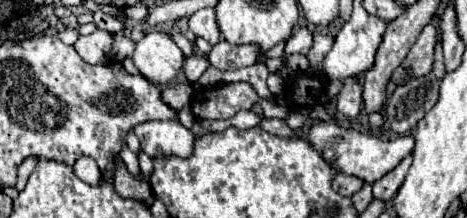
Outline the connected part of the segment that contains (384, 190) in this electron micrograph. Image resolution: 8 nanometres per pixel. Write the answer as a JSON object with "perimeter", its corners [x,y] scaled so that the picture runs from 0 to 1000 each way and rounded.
{"perimeter":[[[872,716],[863,725],[837,789],[829,789],[816,826],[799,835],[799,899],[803,908],[816,908],[816,917],[837,917],[846,899],[846,881],[854,872],[854,853],[863,844],[867,807],[872,807],[872,780],[880,761],[880,734],[884,716]]]}

